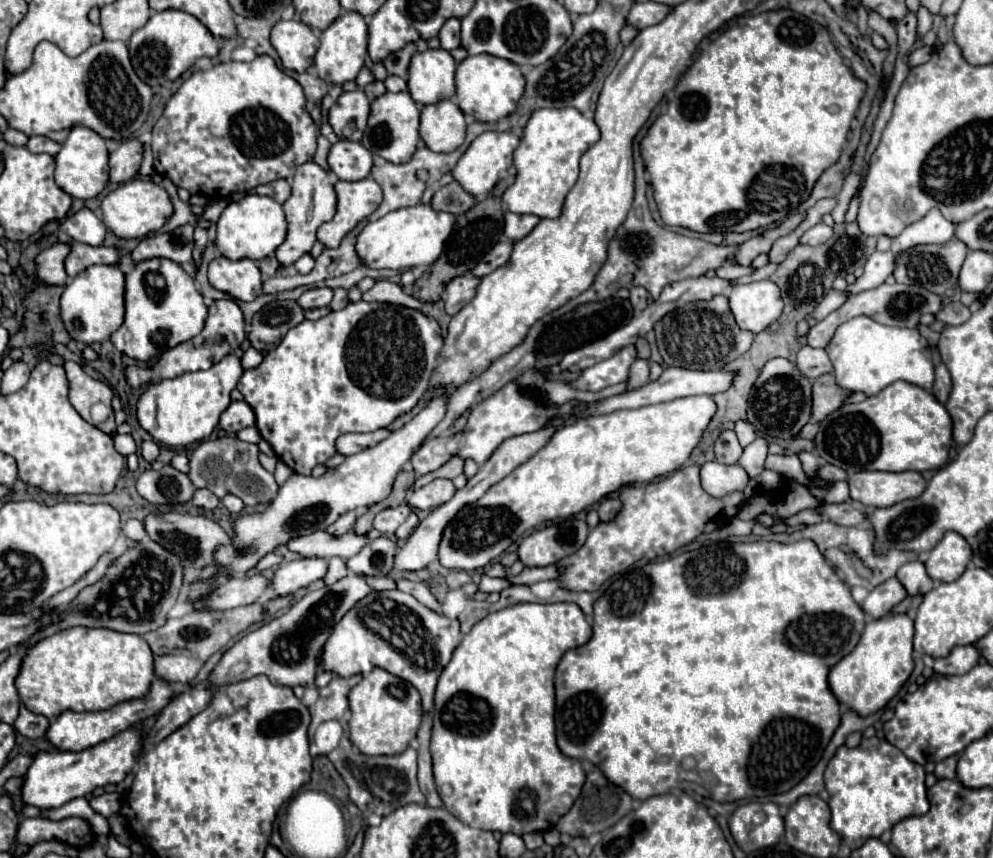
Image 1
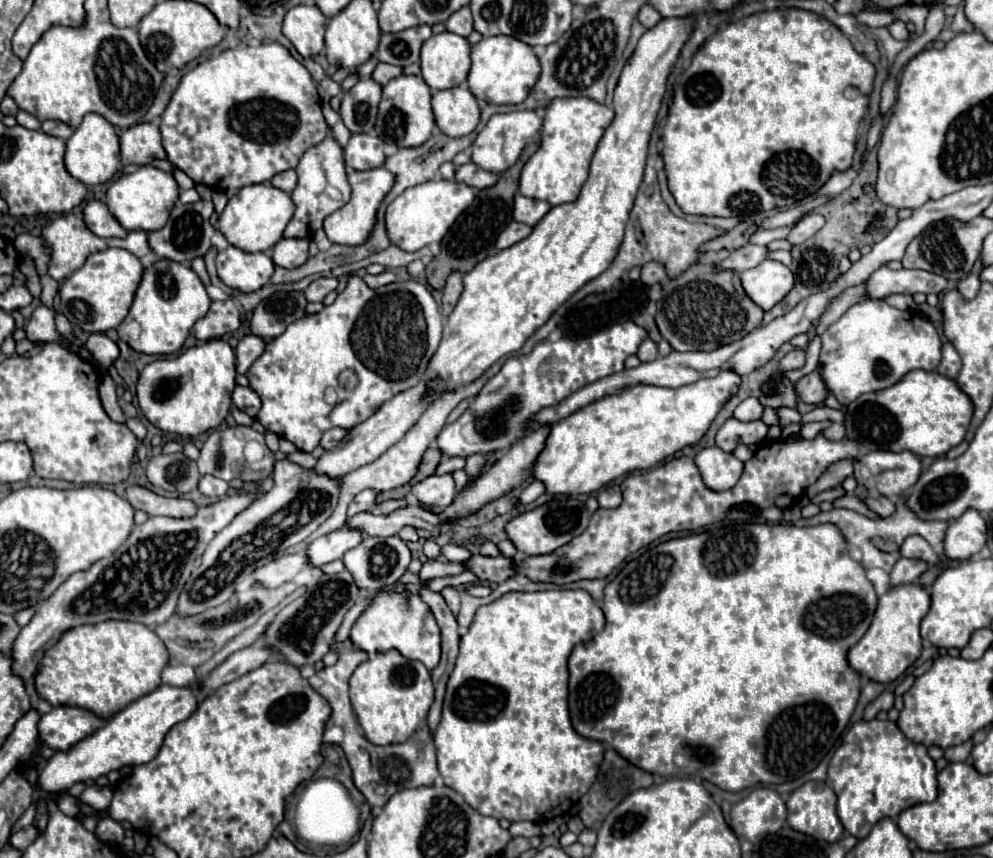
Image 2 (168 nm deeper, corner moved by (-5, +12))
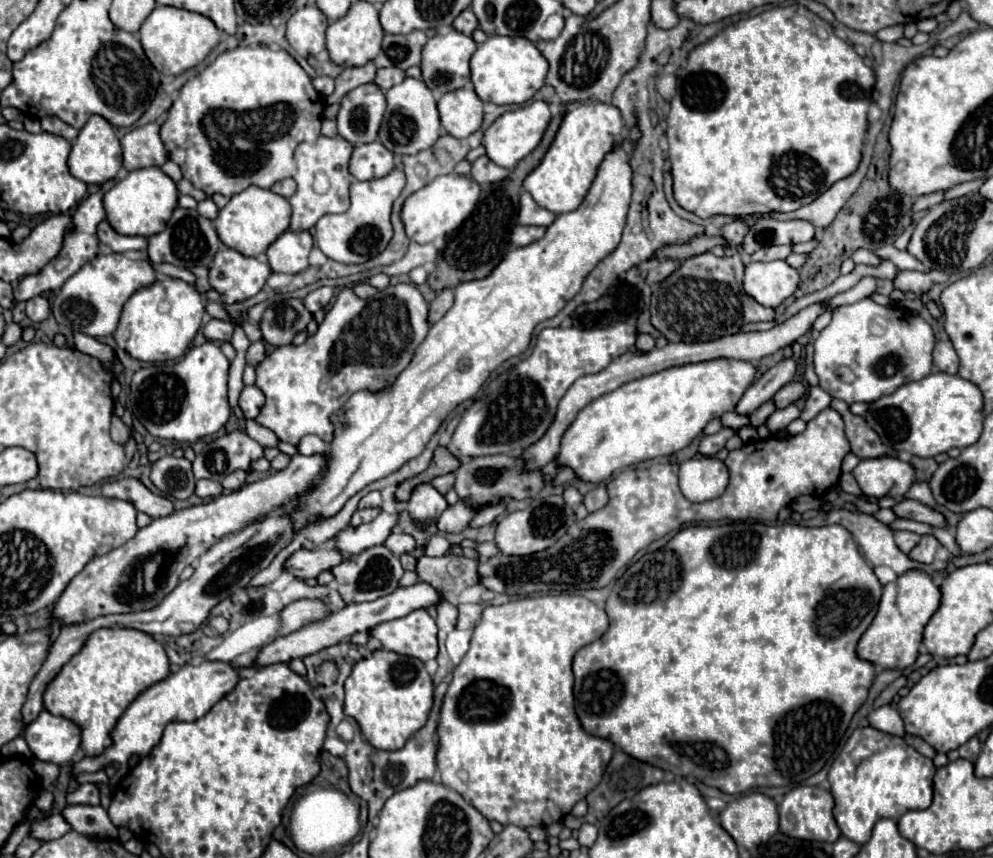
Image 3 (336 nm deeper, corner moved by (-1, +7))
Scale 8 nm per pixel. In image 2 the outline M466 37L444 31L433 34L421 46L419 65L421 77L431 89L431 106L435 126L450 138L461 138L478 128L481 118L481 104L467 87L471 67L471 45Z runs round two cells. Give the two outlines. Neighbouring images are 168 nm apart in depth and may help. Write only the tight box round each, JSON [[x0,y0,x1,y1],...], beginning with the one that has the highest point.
[[421,31,471,91],[431,84,481,138]]

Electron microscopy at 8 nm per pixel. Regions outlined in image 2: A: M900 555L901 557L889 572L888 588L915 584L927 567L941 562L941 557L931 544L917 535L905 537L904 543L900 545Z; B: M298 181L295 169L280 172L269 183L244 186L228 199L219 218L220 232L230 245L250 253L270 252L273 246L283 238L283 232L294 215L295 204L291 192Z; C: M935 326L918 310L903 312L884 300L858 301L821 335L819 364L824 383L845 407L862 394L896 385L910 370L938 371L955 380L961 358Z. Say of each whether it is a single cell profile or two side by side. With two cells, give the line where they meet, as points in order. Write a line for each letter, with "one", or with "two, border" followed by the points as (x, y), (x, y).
A: two, border (901, 557), (921, 559), (927, 566)
B: two, border (269, 183), (280, 189), (290, 193)
C: two, border (944, 340), (940, 351), (941, 358), (936, 366), (937, 370)

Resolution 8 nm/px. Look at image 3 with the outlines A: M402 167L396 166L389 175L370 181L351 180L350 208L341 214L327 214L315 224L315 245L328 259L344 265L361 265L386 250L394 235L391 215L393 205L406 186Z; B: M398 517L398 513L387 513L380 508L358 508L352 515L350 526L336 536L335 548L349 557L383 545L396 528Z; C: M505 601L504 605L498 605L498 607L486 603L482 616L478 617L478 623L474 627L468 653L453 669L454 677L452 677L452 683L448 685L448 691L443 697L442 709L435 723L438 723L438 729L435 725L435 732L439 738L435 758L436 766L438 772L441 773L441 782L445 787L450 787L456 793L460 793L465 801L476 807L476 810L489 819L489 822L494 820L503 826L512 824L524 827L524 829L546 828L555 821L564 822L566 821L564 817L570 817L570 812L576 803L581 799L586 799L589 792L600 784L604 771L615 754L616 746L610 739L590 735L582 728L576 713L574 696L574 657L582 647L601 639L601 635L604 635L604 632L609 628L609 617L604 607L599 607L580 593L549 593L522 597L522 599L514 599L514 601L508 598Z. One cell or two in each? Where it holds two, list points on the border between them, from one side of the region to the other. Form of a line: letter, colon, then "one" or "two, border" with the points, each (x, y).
A: one
B: two, border (381, 510), (368, 522), (361, 523), (358, 526), (350, 526)
C: one

